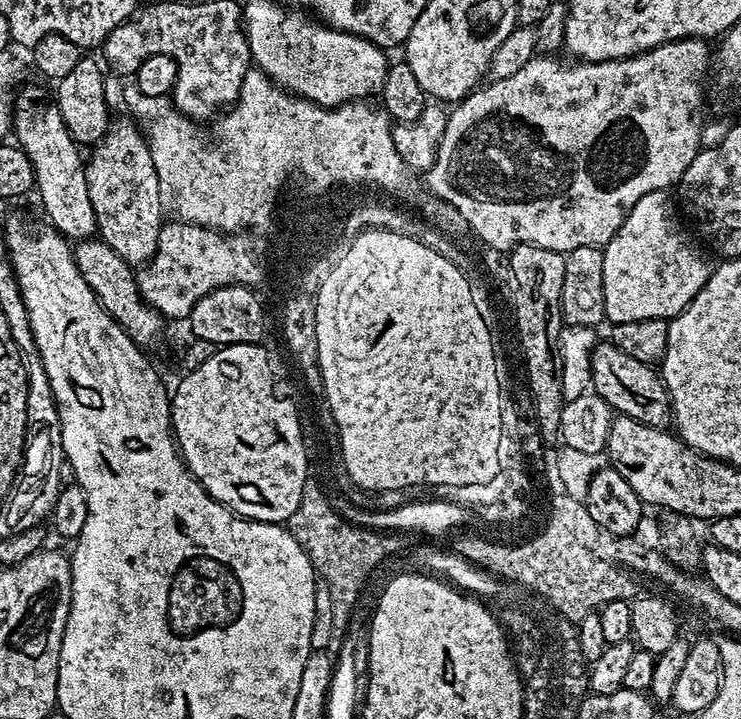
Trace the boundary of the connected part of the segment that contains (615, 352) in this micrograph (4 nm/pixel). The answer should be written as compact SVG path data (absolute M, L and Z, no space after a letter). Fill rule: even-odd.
M604 342L593 347L590 367L591 391L600 395L613 413L629 416L655 428L664 428L672 420L672 399L668 397L668 387L664 385L663 375L653 365L638 362L638 358L630 358L630 354L618 350L618 346Z

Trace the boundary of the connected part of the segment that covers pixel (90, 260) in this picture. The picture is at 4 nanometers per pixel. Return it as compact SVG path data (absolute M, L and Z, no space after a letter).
M101 238L75 241L72 257L76 259L82 278L86 278L86 286L94 290L97 302L116 319L118 326L122 326L122 330L126 330L126 334L135 344L148 350L151 349L151 344L159 342L160 335L164 332L164 324L166 325L165 317L149 308L142 298L132 265L124 261Z

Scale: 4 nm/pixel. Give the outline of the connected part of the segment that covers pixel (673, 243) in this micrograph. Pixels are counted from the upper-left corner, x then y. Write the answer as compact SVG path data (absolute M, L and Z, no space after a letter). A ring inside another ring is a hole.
M671 191L647 192L622 222L614 238L603 245L604 289L609 325L639 320L668 320L676 316L702 290L710 264L700 257L686 229L676 217L678 204Z

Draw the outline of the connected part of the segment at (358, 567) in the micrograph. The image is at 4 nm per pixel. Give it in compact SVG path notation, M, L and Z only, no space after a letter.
M309 478L302 490L302 502L298 502L298 510L290 514L286 522L288 533L302 546L302 550L310 558L312 568L317 577L330 588L333 599L333 634L343 638L347 634L344 627L344 616L348 614L348 604L352 604L352 596L356 596L356 588L369 583L372 571L383 562L405 547L405 537L391 531L376 531L361 528L337 514L323 494L321 485Z

